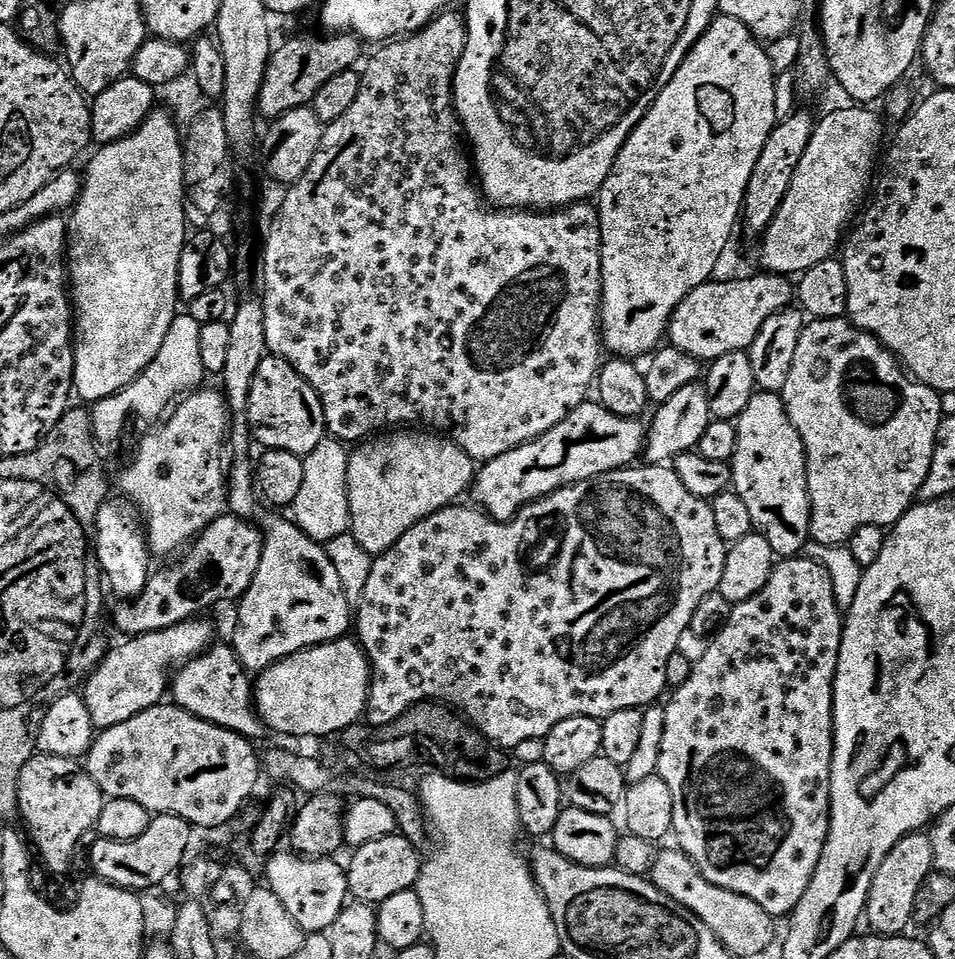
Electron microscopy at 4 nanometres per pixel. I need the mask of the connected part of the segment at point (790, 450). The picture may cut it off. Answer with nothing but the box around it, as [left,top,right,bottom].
[731,390,810,558]

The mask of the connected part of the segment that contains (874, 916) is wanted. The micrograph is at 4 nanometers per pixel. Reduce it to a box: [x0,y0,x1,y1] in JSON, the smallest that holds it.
[866,834,934,936]

